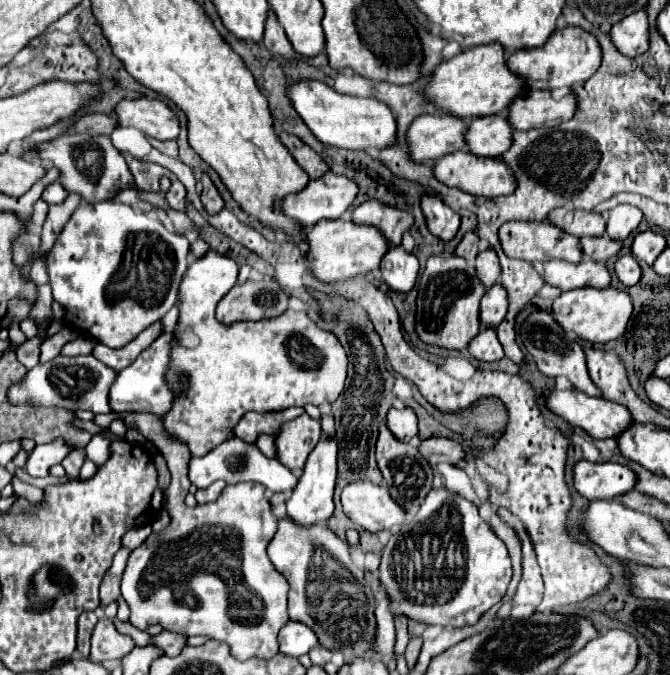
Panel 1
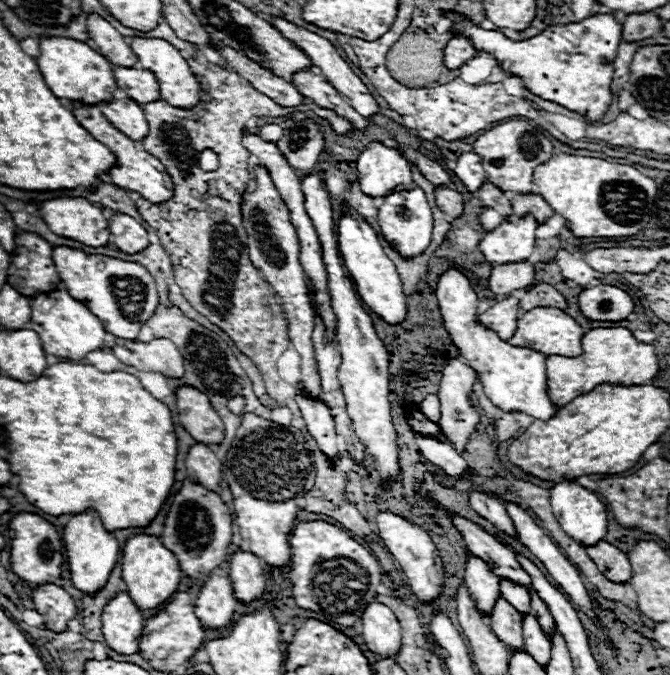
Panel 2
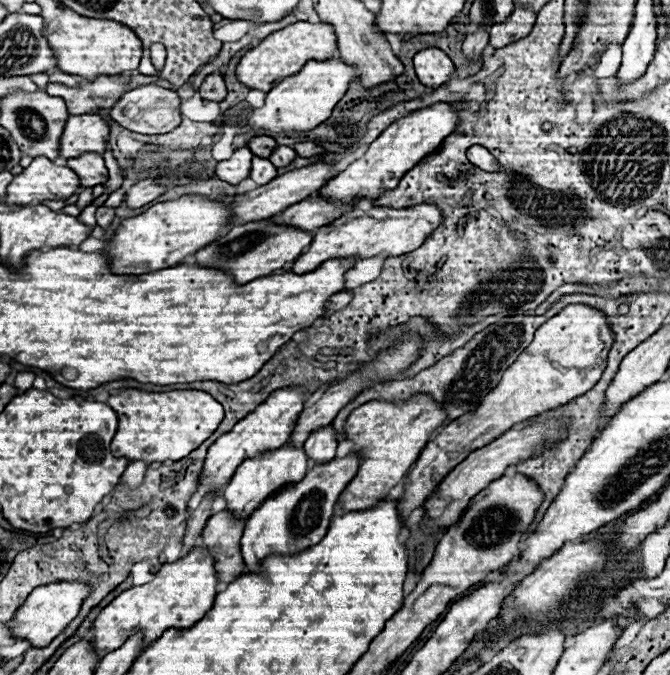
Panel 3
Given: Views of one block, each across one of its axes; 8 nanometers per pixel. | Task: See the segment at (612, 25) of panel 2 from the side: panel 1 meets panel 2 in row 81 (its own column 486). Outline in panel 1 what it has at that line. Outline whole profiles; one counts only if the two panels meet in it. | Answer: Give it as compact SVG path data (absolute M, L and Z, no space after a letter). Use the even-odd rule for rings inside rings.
M448 488L430 490L414 516L412 534L394 534L394 538L390 538L382 550L380 580L394 604L392 612L406 614L408 618L426 624L454 628L476 624L486 610L504 598L510 578L512 564L506 546L500 542L500 538L496 538L496 534L492 534L492 528L480 516L478 506Z

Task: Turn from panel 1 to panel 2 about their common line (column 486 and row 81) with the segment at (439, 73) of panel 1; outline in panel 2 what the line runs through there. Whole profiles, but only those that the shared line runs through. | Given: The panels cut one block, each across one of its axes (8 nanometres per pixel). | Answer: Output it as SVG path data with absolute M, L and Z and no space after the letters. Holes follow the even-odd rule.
M62 36L40 38L40 56L36 60L38 70L46 76L46 84L50 84L50 90L56 92L58 98L70 98L82 104L100 104L114 98L116 80L112 76L112 66L106 56L92 50L86 42Z

